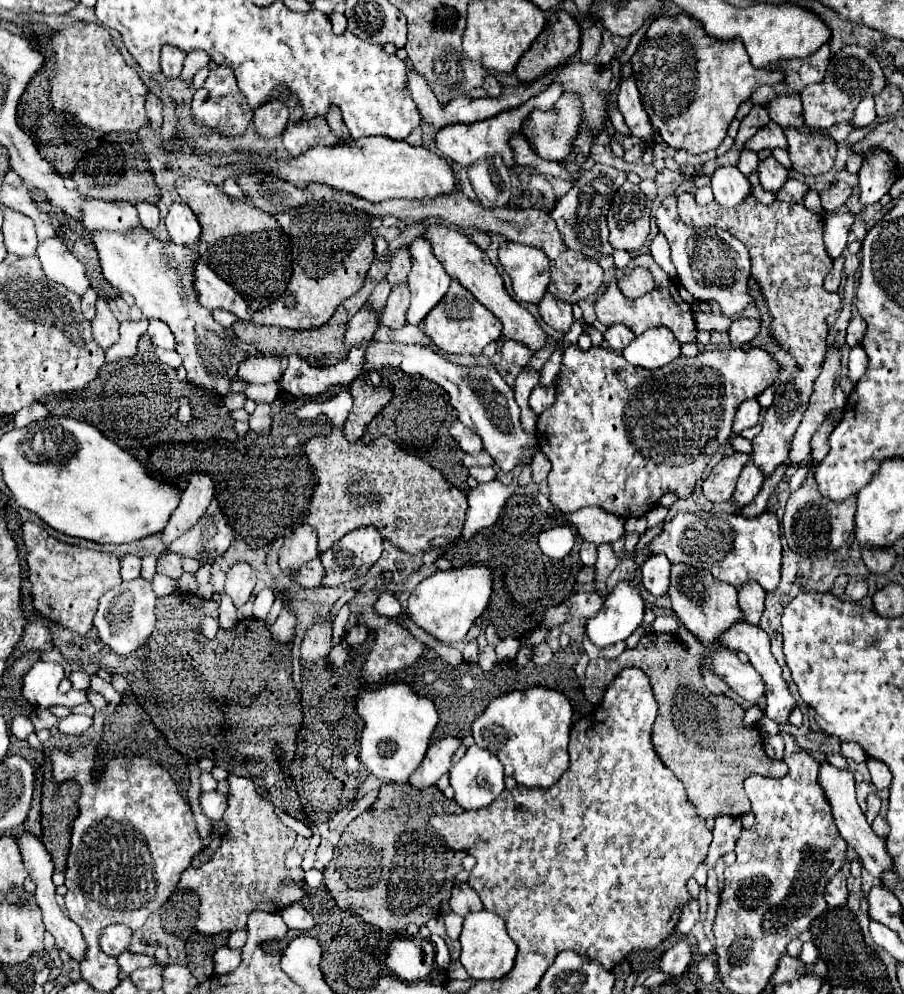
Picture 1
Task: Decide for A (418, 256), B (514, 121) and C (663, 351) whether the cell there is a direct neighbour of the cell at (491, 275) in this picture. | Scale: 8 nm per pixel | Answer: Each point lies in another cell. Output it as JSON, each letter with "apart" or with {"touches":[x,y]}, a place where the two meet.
{"A":{"touches":[436,257]},"B":"apart","C":"apart"}

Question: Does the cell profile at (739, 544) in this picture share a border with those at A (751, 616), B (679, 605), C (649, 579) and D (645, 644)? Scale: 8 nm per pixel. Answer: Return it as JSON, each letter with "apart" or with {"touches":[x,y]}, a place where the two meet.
{"A":{"touches":[755,581]},"B":{"touches":[709,571]},"C":{"touches":[661,554]},"D":"apart"}

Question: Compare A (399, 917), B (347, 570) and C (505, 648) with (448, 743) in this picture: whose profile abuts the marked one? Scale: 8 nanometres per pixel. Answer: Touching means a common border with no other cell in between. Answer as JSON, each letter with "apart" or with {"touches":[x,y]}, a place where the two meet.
{"A":{"touches":[420,789]},"B":"apart","C":"apart"}

